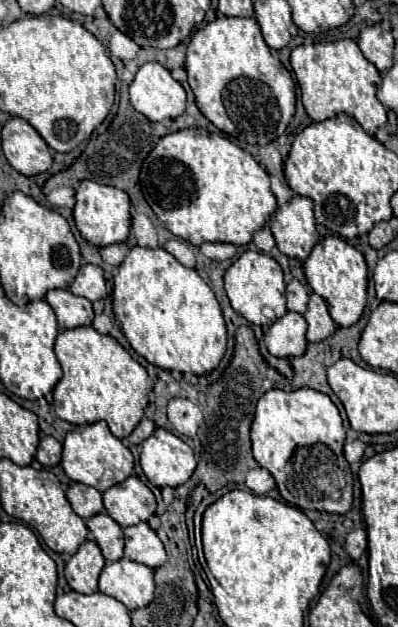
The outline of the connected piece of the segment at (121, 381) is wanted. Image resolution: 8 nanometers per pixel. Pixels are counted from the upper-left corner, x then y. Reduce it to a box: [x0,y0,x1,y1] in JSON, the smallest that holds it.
[52,326,154,438]

